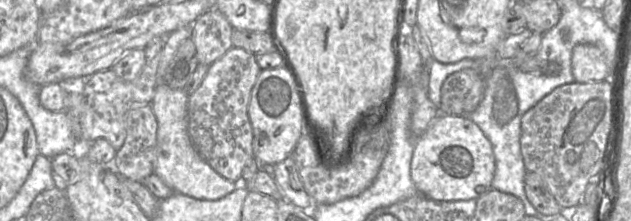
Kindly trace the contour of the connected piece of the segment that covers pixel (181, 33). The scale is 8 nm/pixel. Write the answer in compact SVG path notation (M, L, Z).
M192 25L183 26L166 36L166 43L161 53L158 66L158 84L155 88L153 100L151 102L153 112L157 119L157 147L154 173L174 192L185 194L196 199L217 200L225 197L234 191L240 183L234 183L218 174L199 154L193 145L188 132L188 96L184 89L173 89L161 80L166 69L173 59L180 44L192 37Z

